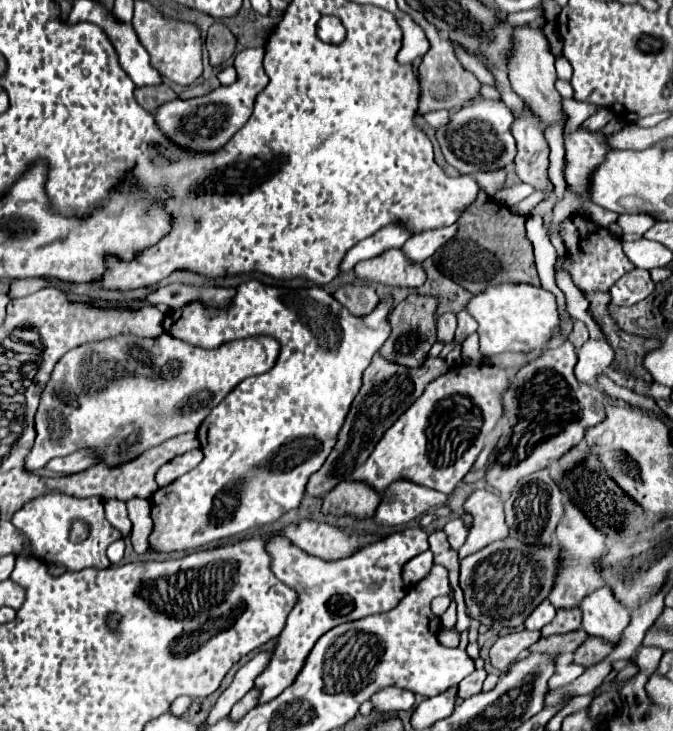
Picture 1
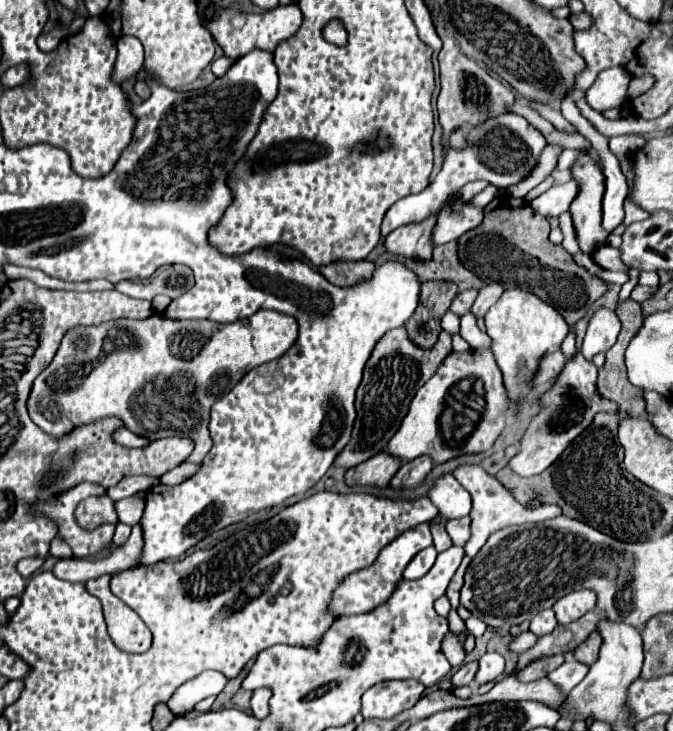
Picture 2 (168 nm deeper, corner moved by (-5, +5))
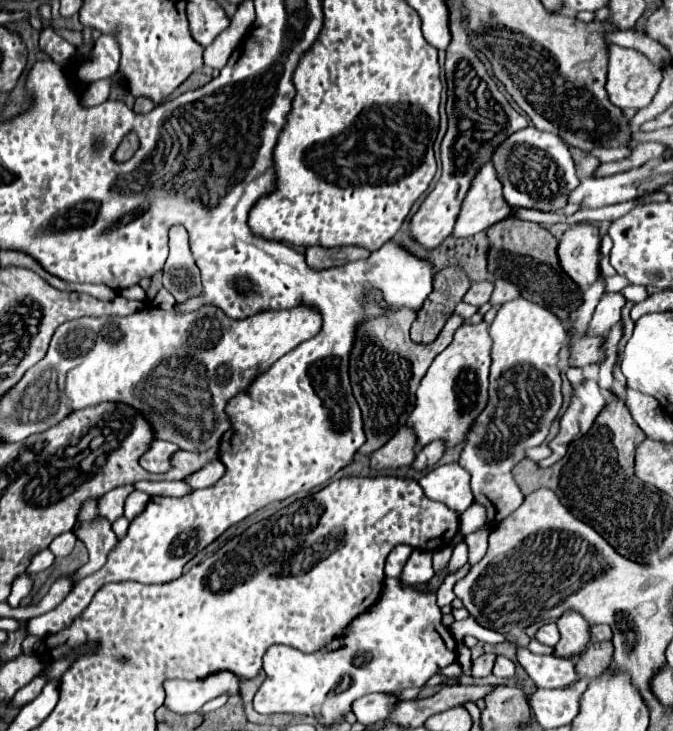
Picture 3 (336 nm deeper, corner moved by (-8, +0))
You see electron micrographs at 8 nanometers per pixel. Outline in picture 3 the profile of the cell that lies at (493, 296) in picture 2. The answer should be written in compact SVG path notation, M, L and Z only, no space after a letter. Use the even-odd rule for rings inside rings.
M498 278L498 280L496 280L496 290L494 290L490 302L496 306L496 304L510 302L510 300L514 300L514 298L518 298L518 296L520 296L518 286L514 286L512 282L508 282L508 280L504 280L504 278Z

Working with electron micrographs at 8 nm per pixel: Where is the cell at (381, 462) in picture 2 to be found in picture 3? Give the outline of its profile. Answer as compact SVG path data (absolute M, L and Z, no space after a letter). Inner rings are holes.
M402 426L380 450L370 456L372 468L400 468L412 464L416 458L416 436L410 426Z

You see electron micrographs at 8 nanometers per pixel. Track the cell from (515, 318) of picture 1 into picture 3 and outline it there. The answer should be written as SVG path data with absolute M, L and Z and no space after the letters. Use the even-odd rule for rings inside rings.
M524 298L506 302L498 310L494 322L490 324L490 336L494 346L488 404L472 424L472 432L466 434L460 454L460 466L464 466L472 476L474 500L484 504L488 510L486 526L464 538L470 550L470 564L484 558L490 530L512 514L524 500L512 478L512 468L526 458L528 448L540 446L546 440L550 426L560 412L562 380L558 352L568 338L562 322L550 310L544 310Z

